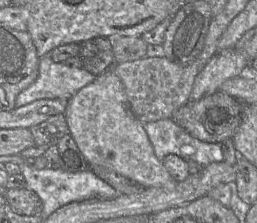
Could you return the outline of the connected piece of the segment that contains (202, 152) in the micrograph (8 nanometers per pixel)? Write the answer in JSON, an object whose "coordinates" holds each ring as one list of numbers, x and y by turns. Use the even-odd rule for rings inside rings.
{"coordinates":[[172,119,148,122,143,127,155,156,161,162,169,154,175,154,185,161,196,161,203,167,224,161,220,143,207,143,193,138]]}

